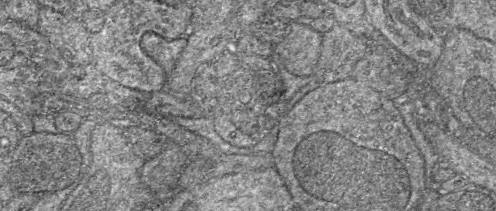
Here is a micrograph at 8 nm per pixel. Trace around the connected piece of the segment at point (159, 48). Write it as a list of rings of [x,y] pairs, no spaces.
[[[145,33],[140,45],[146,55],[163,69],[167,77],[173,71],[187,41],[188,34],[178,39],[166,40],[155,33]]]

